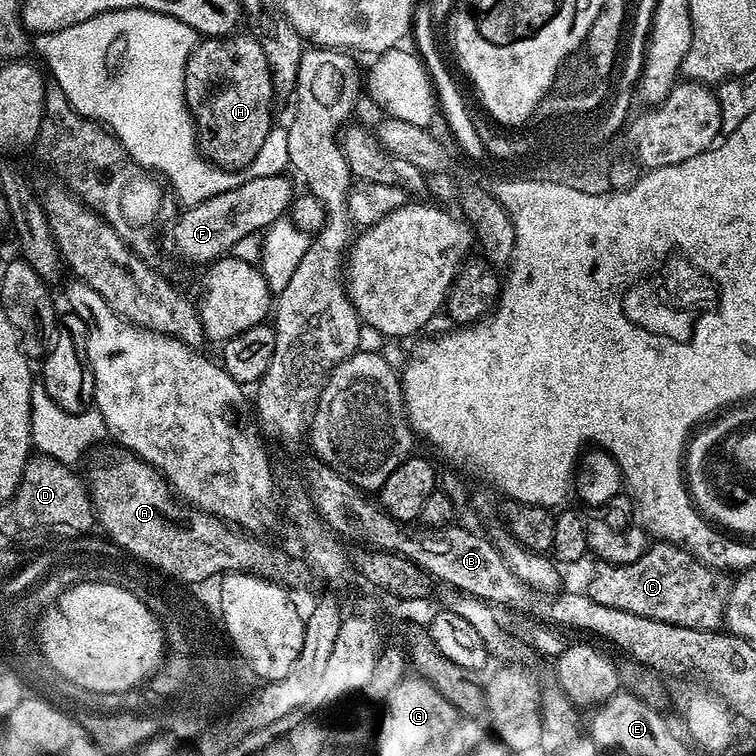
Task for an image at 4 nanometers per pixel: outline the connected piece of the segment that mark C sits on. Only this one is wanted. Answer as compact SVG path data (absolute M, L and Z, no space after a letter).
M656 542L638 562L601 563L598 568L586 585L586 591L594 602L602 602L602 606L614 606L630 614L642 614L642 618L690 626L694 630L716 630L725 623L724 611L733 581L679 544Z

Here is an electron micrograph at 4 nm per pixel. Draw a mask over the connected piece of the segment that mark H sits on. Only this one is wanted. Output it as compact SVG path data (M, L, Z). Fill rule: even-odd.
M240 35L201 39L184 70L184 101L196 124L196 143L205 158L229 170L251 165L274 126L274 89L266 54L255 35Z

